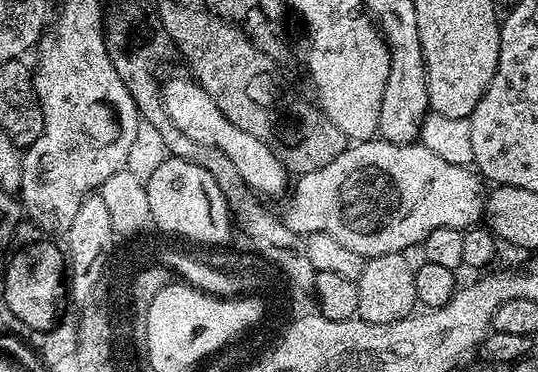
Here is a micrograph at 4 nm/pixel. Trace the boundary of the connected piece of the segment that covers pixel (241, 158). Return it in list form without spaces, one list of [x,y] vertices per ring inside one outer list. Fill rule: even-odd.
[[[185,76],[165,78],[162,81],[162,106],[170,122],[188,140],[194,142],[195,146],[211,145],[212,148],[219,149],[226,156],[223,158],[228,164],[236,167],[236,171],[240,171],[240,179],[244,179],[244,183],[255,194],[261,195],[263,198],[278,196],[281,198],[288,189],[288,181],[286,185],[288,169],[283,158],[275,150],[274,154],[266,146],[269,144],[263,138],[252,135],[232,124],[222,114],[220,107],[216,107],[216,103],[208,95],[208,91],[204,91],[193,76]]]

